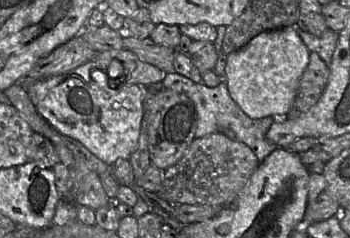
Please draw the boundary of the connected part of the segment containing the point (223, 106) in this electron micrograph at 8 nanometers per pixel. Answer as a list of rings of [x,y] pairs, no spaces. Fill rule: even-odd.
[[[166,72],[163,79],[163,87],[187,95],[194,103],[197,112],[196,138],[204,137],[212,133],[221,133],[224,129],[234,132],[237,141],[245,143],[255,153],[261,163],[275,149],[277,145],[266,138],[266,134],[274,121],[285,116],[269,116],[259,119],[248,117],[231,98],[226,82],[220,82],[217,87],[208,87],[204,83],[196,83],[191,79],[174,72]]]

